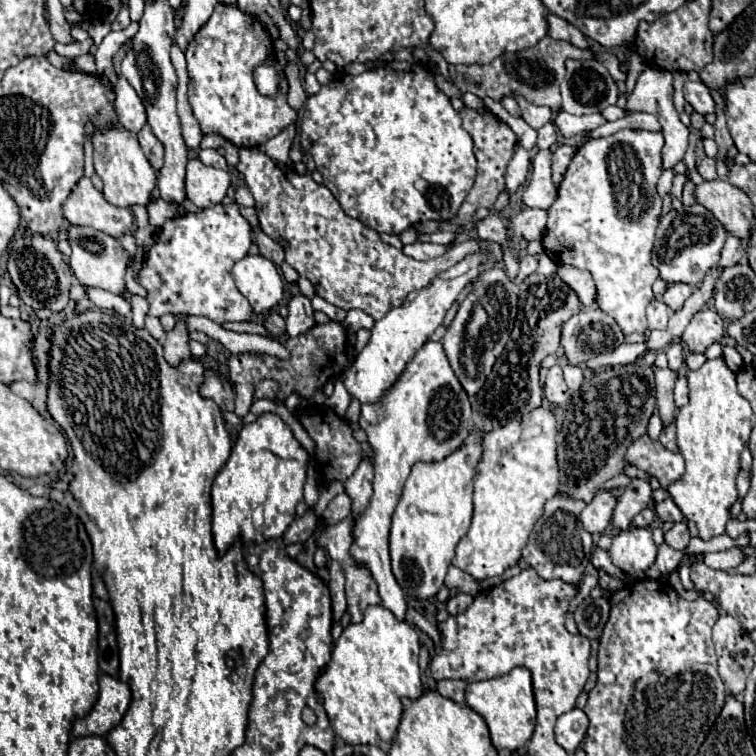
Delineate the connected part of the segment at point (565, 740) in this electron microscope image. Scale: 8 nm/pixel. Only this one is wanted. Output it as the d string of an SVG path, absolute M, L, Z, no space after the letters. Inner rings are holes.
M573 708L569 712L565 712L559 720L557 720L557 726L555 726L555 736L557 736L557 742L569 752L573 754L585 732L587 732L587 726L589 726L589 718L587 714L581 710L581 708Z

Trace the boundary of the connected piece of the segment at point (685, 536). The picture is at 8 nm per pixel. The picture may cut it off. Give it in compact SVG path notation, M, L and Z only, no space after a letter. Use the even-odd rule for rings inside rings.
M677 522L673 524L667 532L665 532L665 544L669 544L675 550L683 550L689 544L689 530L685 522Z

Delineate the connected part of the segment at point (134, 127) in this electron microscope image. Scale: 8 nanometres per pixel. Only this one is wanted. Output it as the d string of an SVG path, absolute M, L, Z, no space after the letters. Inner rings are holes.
M119 76L115 84L115 112L119 122L129 130L129 132L139 132L147 124L147 114L143 108L143 102L131 88L131 84Z

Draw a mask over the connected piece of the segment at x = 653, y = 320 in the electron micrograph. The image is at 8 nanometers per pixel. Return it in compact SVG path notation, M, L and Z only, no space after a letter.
M653 300L653 302L647 306L649 330L655 330L655 328L665 330L671 316L673 316L673 310L671 310L667 304L663 304L663 302L659 302L659 300Z

